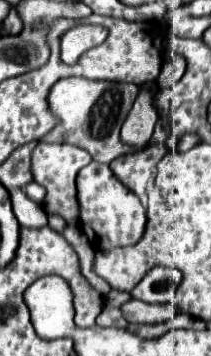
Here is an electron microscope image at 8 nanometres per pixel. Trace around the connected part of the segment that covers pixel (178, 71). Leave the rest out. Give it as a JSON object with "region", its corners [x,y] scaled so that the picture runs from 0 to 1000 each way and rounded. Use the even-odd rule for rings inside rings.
{"region":[[[829,154],[829,171],[782,171],[773,177],[773,194],[744,216],[744,233],[763,250],[791,250],[791,244],[820,244],[829,233],[848,233],[848,222],[867,216],[867,199],[877,199],[877,166]]]}

